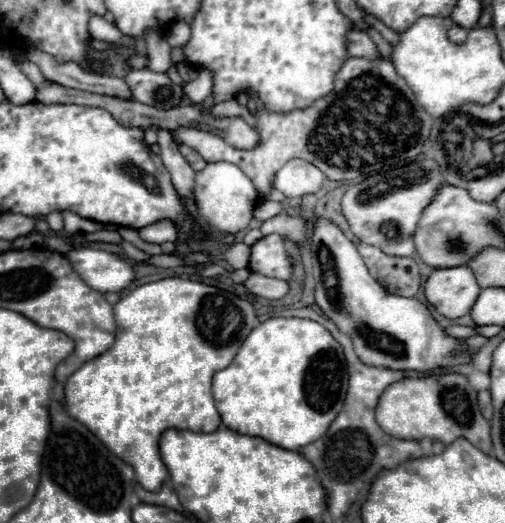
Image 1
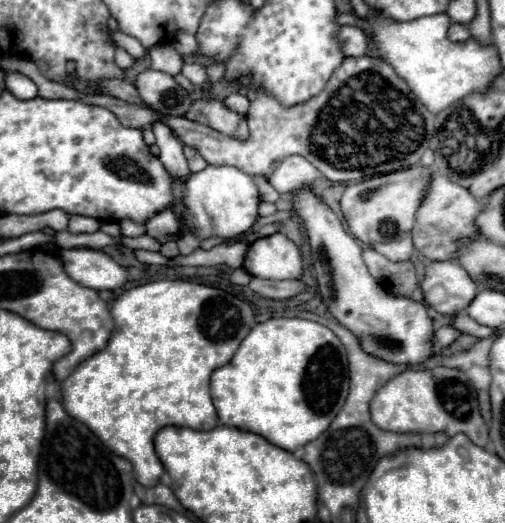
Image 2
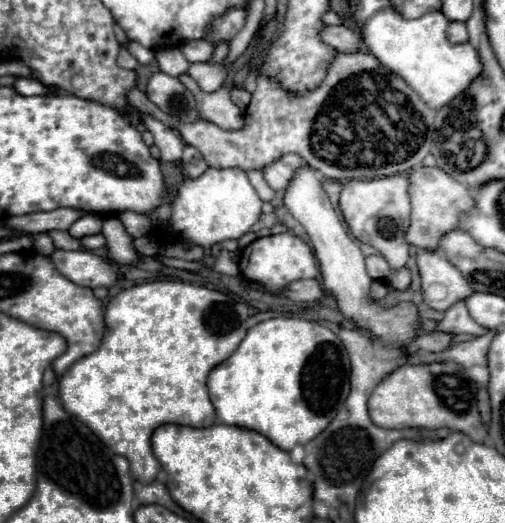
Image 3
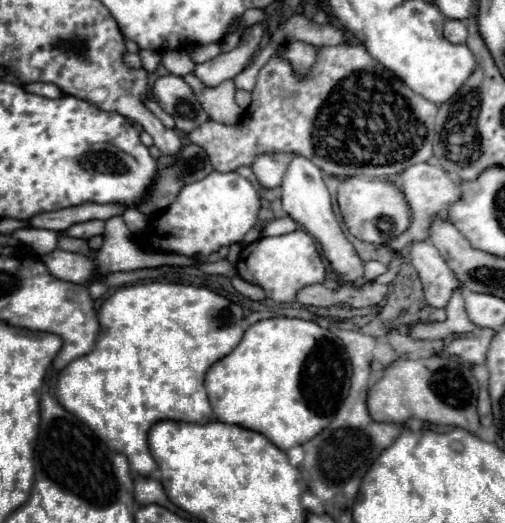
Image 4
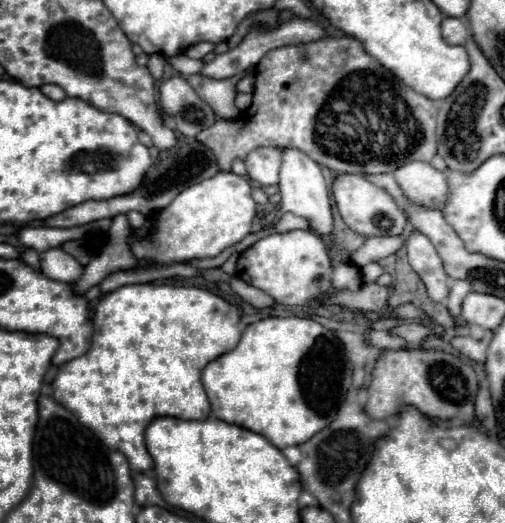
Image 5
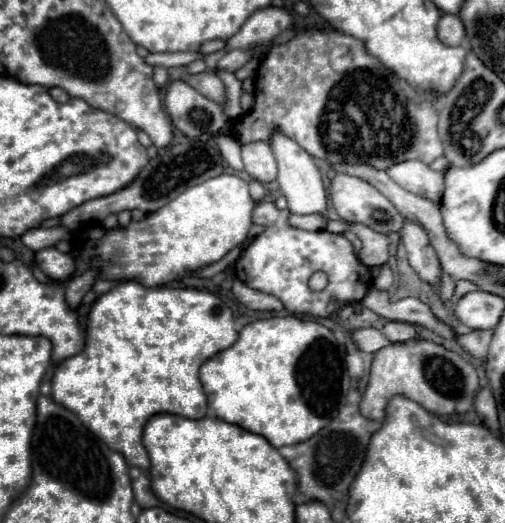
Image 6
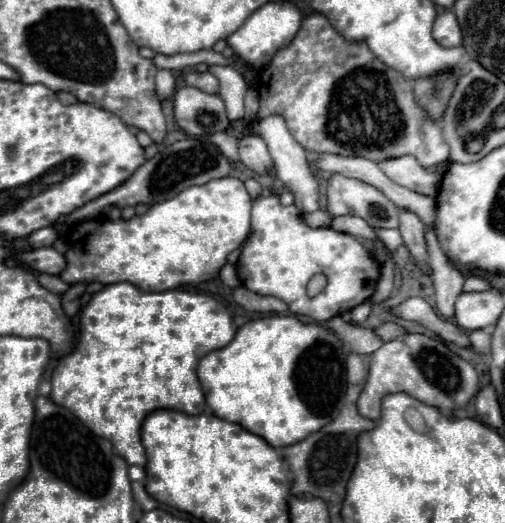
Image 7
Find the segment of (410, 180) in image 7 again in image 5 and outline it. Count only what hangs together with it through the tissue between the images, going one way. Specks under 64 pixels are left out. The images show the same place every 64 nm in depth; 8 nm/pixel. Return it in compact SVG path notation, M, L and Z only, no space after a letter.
M412 162L396 168L392 172L402 192L410 202L426 208L442 210L448 200L448 182L446 172L432 168L428 162Z

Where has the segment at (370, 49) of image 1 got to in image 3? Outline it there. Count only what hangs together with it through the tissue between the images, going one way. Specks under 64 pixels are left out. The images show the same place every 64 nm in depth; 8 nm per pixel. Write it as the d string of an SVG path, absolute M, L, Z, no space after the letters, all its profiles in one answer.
M342 24L342 26L326 26L322 30L322 40L334 46L338 52L358 52L362 36L356 28Z

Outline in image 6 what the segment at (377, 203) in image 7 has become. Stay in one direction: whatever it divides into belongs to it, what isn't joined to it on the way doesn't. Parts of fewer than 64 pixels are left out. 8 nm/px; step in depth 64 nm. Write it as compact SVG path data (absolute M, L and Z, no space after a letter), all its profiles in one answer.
M342 172L336 174L330 184L330 196L332 196L332 204L334 204L336 212L340 214L340 218L344 222L364 224L364 226L372 228L374 232L398 232L404 226L404 218L400 216L400 212L396 212L394 204L362 178L342 174Z

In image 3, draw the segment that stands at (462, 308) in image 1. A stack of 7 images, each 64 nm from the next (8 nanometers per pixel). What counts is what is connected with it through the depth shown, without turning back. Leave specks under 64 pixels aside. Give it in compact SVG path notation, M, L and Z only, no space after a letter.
M418 250L418 270L422 276L424 302L434 310L446 312L474 292L462 272L438 252Z

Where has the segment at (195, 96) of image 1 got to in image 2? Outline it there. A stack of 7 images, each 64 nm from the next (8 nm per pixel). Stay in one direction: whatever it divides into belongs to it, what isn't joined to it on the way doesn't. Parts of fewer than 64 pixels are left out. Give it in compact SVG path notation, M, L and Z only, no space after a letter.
M212 64L212 66L206 66L206 74L208 74L208 82L214 86L222 80L224 76L224 64Z

